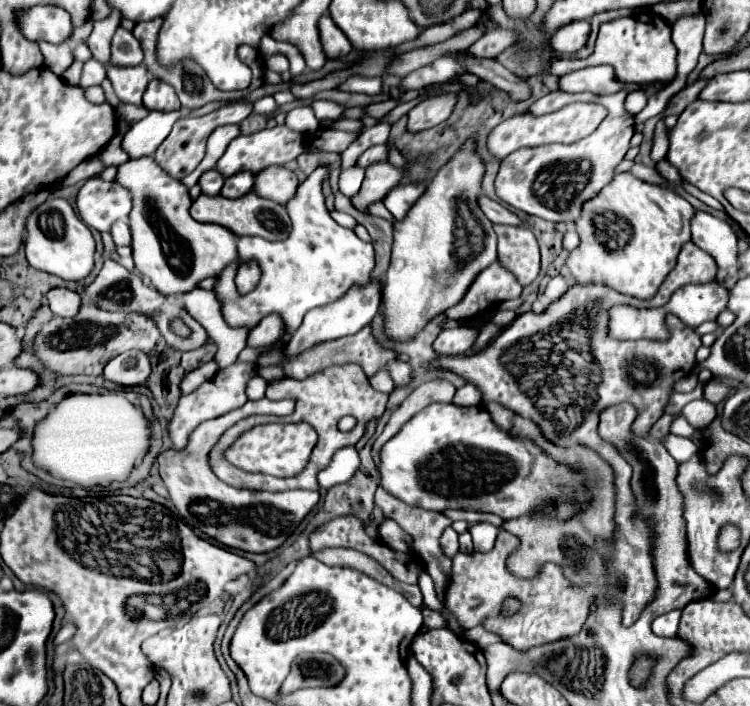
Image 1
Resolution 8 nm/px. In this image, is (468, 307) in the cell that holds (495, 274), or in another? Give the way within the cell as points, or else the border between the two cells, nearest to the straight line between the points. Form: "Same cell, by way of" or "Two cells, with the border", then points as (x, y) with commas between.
Same cell, by way of (478, 290)

